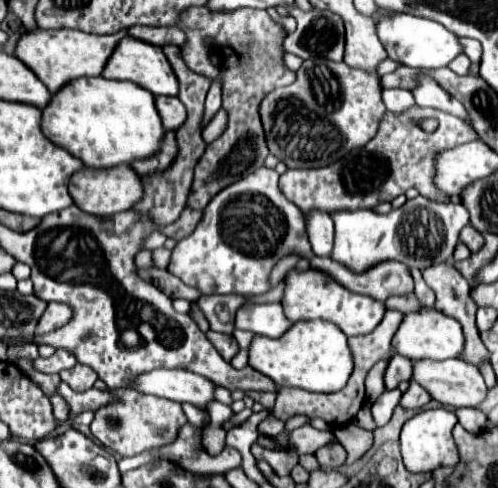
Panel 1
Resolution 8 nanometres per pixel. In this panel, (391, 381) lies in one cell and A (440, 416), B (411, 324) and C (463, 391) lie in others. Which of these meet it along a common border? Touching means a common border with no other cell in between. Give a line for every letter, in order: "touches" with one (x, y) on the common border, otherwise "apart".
A: apart
B: touches (402, 355)
C: touches (410, 370)

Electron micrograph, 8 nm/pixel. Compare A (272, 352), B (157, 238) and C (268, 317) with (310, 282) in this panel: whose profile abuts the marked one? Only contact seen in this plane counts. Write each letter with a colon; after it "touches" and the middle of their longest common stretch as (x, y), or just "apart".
A: touches (325, 321)
B: apart
C: touches (285, 314)

